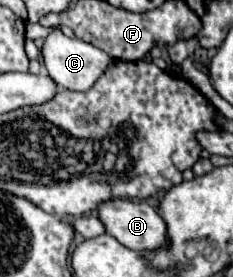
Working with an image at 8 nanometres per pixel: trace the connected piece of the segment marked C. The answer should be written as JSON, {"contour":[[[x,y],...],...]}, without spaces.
{"contour":[[[54,30],[48,34],[48,38],[44,40],[42,46],[42,60],[44,66],[48,70],[48,76],[66,90],[78,90],[78,92],[86,92],[94,86],[94,82],[102,76],[102,72],[112,64],[110,56],[106,56],[106,52],[102,52],[100,48],[82,42],[82,40],[72,40],[66,38],[60,30]]]}

